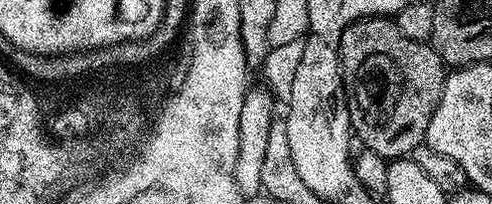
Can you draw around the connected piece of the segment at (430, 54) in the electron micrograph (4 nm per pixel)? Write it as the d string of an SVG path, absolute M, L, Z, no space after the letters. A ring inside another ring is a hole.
M368 16L349 24L338 37L337 44L347 112L357 143L359 140L363 149L374 151L387 161L409 157L425 141L428 122L432 122L432 114L444 94L447 65L442 63L433 46L421 40L404 38L393 19L384 16Z

